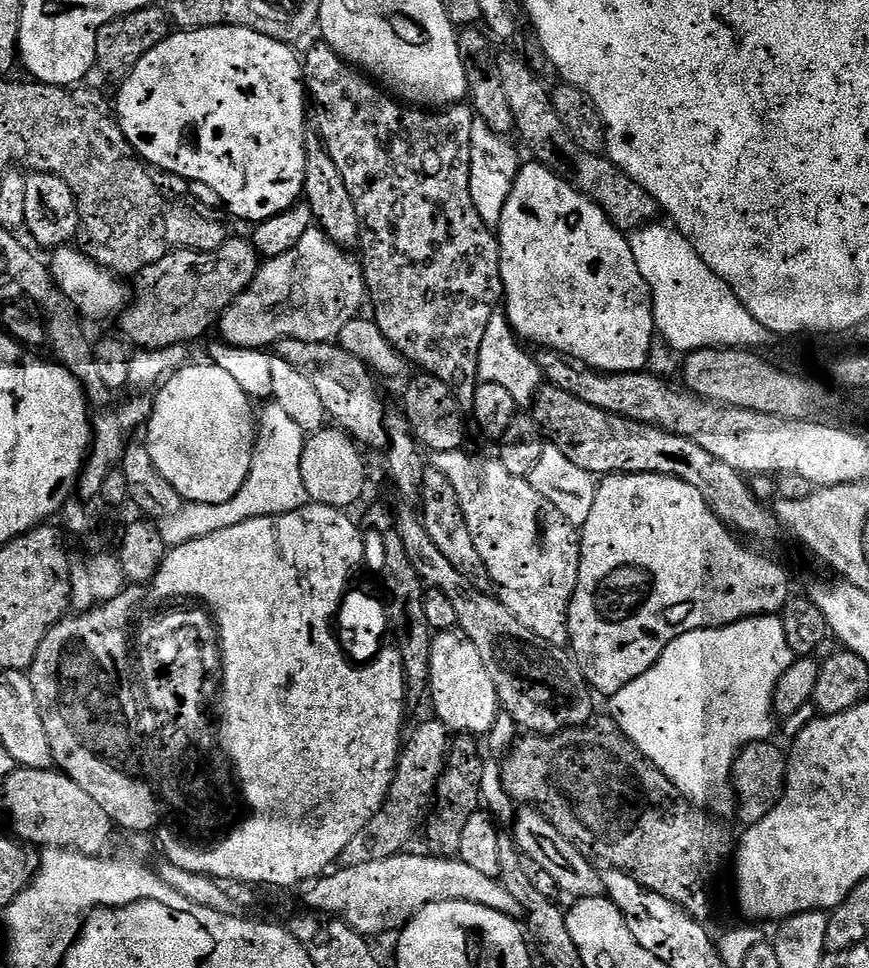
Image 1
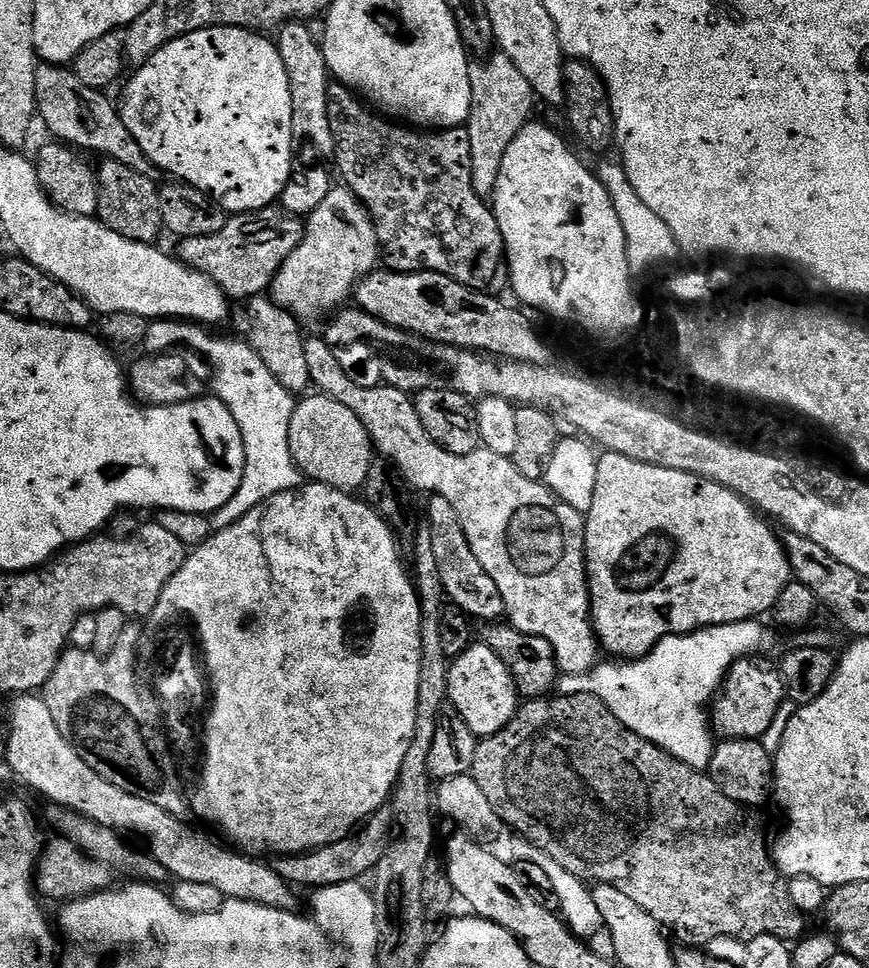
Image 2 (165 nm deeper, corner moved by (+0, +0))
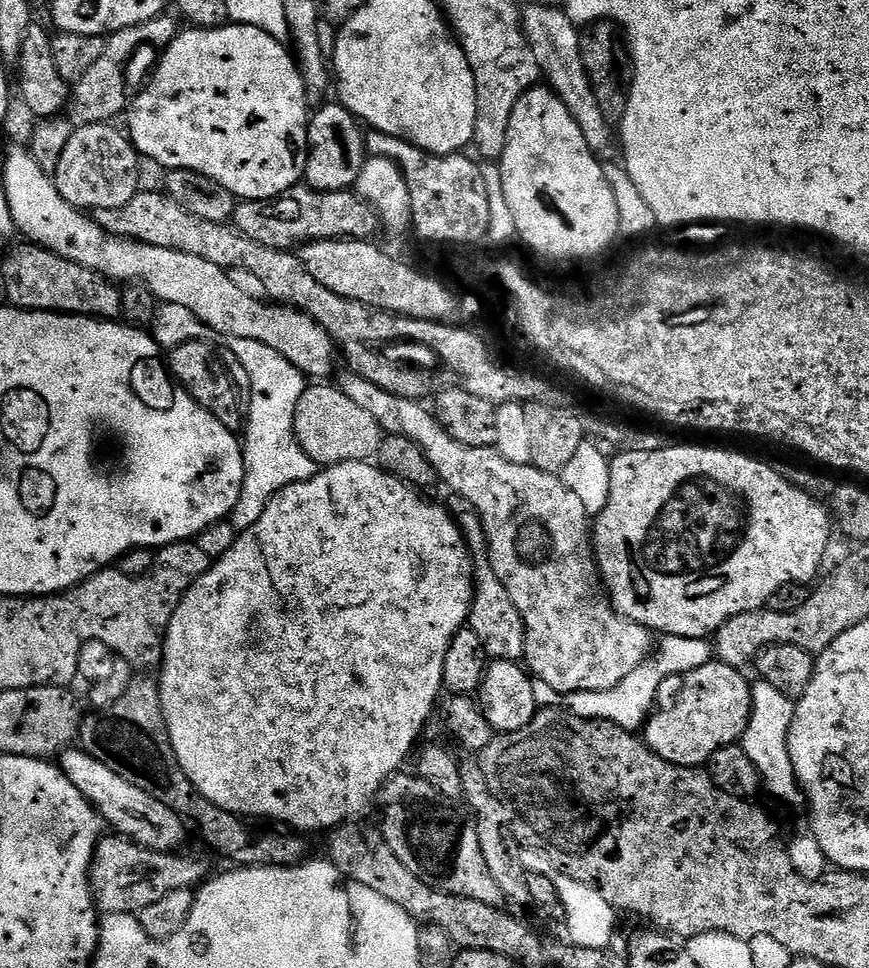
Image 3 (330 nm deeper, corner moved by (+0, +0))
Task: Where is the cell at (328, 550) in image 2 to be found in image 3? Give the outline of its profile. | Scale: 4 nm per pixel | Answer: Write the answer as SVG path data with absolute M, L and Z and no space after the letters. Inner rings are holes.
M366 460L342 462L341 464L321 467L314 478L310 478L306 482L294 482L290 486L278 490L278 494L274 494L270 498L266 510L262 510L262 518L258 518L258 522L254 522L254 526L250 526L244 532L239 533L234 546L230 546L230 550L226 550L226 554L222 554L222 558L213 560L211 568L206 570L206 574L202 574L202 578L198 578L198 582L194 582L194 586L190 586L190 590L182 598L182 602L168 627L168 633L164 639L164 657L161 658L158 669L162 718L166 718L166 730L170 734L170 742L174 746L178 766L182 766L186 778L190 778L192 785L206 799L214 802L214 806L218 806L222 811L232 812L233 815L241 818L259 818L264 822L275 822L277 825L287 826L300 834L324 831L327 833L340 824L347 824L349 820L363 817L363 812L371 804L373 807L384 783L403 769L400 767L403 766L404 759L408 755L410 755L409 757L413 755L414 749L417 747L416 739L419 738L420 731L422 733L425 731L428 721L433 719L432 707L435 706L436 699L442 696L444 686L442 670L444 669L446 650L450 650L450 642L460 633L460 629L467 625L474 595L472 556L468 552L468 543L464 541L464 536L460 532L455 518L448 513L448 509L443 503L431 504L430 501L423 500L420 496L423 495L412 485L405 484L398 477Z

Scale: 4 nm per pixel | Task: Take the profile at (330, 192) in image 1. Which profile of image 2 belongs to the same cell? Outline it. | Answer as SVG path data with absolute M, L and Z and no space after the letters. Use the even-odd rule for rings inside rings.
M304 22L285 24L279 29L274 43L282 58L282 66L286 66L286 74L290 78L290 98L292 99L292 135L305 136L316 147L320 156L335 157L336 143L334 130L330 130L330 98L328 85L330 73L324 57L324 46L314 38L311 27Z

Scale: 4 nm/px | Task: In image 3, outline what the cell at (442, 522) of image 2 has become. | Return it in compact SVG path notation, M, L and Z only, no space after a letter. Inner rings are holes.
M455 494L449 495L447 498L449 499L446 500L448 513L455 518L460 532L464 536L464 541L468 543L468 552L472 556L474 565L474 595L467 627L472 628L474 634L478 634L486 654L492 660L523 661L526 650L526 630L522 622L522 614L518 614L514 602L510 602L510 594L506 594L506 586L502 586L502 582L498 582L498 574L494 574L494 570L490 566L486 530L482 526L482 518L474 510L474 506L470 506L470 502L466 502L466 498Z

